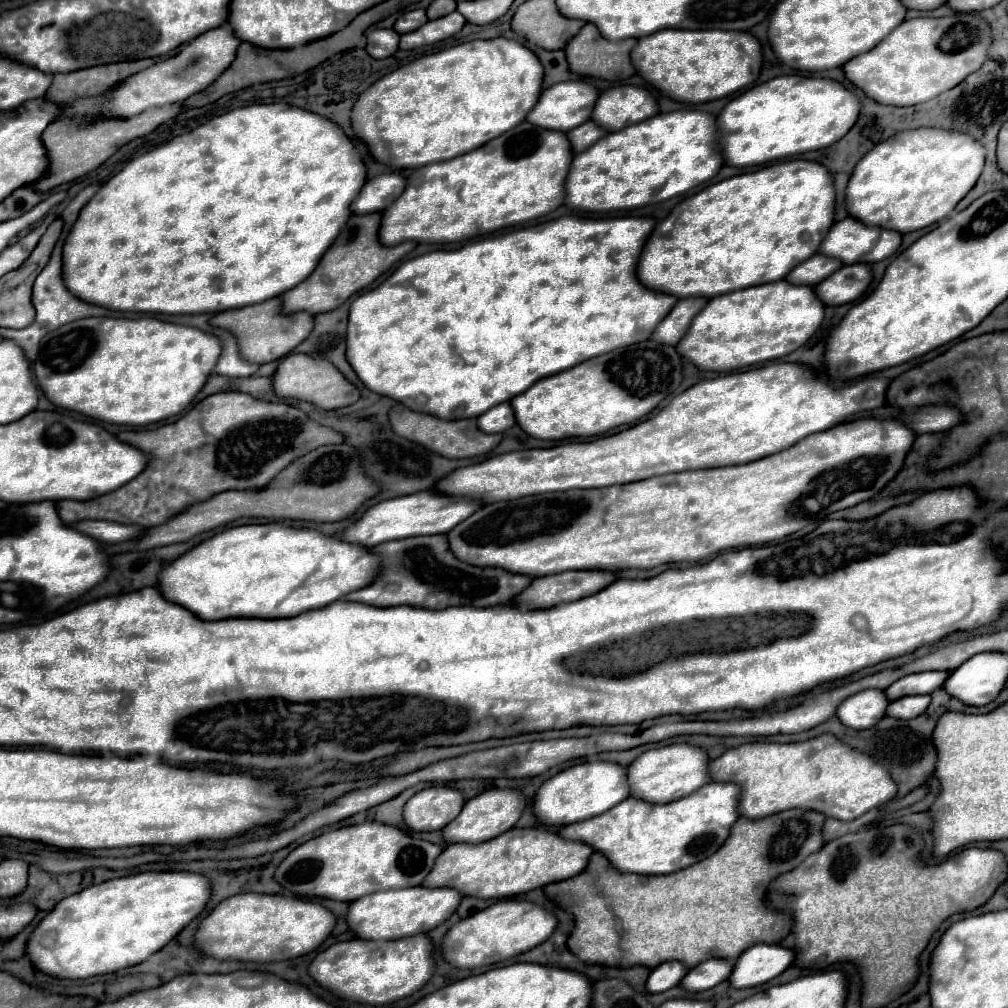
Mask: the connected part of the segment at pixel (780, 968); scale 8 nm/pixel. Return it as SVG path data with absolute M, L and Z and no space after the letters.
M758 943L738 957L728 981L738 989L768 983L770 979L782 975L788 967L792 967L794 959L796 953L780 943Z

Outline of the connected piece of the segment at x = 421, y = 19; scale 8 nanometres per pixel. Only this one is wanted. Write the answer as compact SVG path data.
M412 9L412 11L402 13L402 15L396 19L394 29L396 29L400 35L404 35L404 33L408 33L408 31L418 29L418 27L424 25L426 21L428 21L428 17L426 17L426 11L424 11L424 9Z

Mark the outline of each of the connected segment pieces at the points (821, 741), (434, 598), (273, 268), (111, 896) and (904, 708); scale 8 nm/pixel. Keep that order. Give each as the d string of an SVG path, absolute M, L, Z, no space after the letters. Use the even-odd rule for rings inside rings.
M822 733L818 737L798 741L798 743L746 743L736 749L728 749L716 761L712 761L712 779L714 781L732 781L742 787L740 797L740 815L750 819L760 819L772 813L780 813L792 807L812 807L814 811L824 813L826 817L852 821L874 807L880 807L896 797L896 781L890 777L890 771L878 763L872 755L858 751L842 743L832 733Z
M446 535L412 537L398 539L392 543L380 543L372 551L382 555L382 569L378 579L352 595L346 601L368 603L376 607L392 605L416 605L416 607L452 607L452 605L472 605L490 607L492 603L508 603L520 595L530 583L532 575L510 573L500 567L474 567L454 557Z
M286 103L248 105L196 127L190 133L174 137L166 145L132 159L118 175L106 181L100 191L80 211L78 221L70 229L64 243L64 281L68 289L86 303L96 303L114 311L142 311L142 313L220 313L226 309L256 305L278 297L298 283L302 283L320 263L328 247L340 235L342 227L352 215L352 201L366 183L366 165L358 147L344 135L344 129L332 119L294 107Z
M144 871L92 885L62 899L36 927L28 941L28 957L40 971L64 979L84 979L146 961L152 953L168 945L192 919L196 919L212 897L212 883L200 873L188 871Z
M912 695L912 697L896 699L888 705L888 715L898 719L914 719L928 709L930 701L932 701L930 695Z

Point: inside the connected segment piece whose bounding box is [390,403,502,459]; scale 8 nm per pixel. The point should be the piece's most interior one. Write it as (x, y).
(456, 439)

